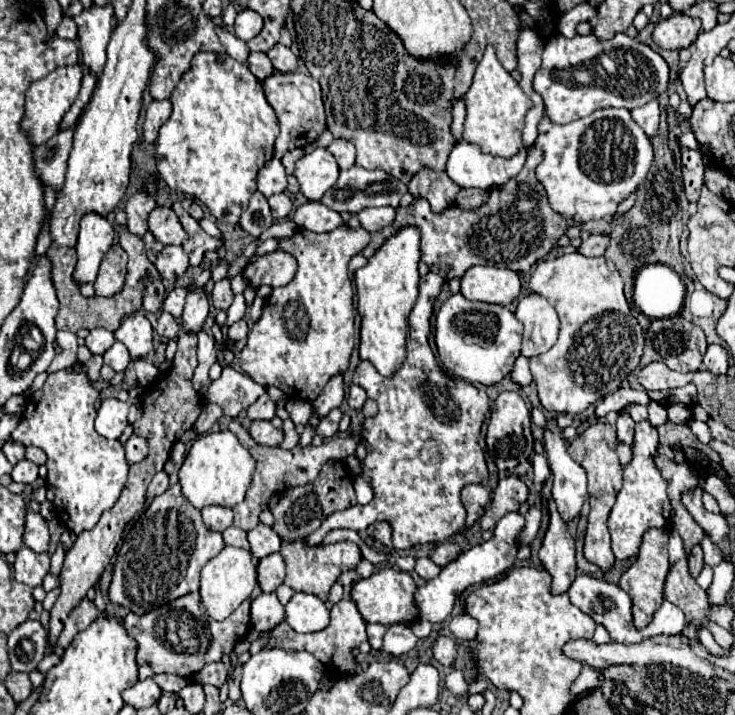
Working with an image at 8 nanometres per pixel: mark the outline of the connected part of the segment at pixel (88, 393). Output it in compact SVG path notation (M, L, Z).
M53 372L43 388L27 398L19 426L11 434L13 440L37 446L47 454L47 484L55 490L55 516L61 526L75 534L91 530L101 514L117 502L129 472L129 462L119 440L107 440L93 428L93 404L97 398L99 390L89 384L87 374Z

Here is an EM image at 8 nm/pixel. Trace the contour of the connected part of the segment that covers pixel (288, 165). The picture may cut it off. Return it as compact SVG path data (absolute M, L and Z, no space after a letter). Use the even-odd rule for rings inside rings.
M295 148L295 150L289 150L289 152L281 158L281 162L283 162L287 174L293 174L293 170L295 170L295 162L297 162L303 154L305 154L305 152L303 152L301 148Z

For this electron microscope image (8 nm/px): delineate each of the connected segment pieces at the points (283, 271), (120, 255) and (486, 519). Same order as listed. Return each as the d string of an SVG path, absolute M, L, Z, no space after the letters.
M277 250L263 256L255 254L245 266L243 276L253 288L259 288L263 284L277 288L289 284L295 276L295 270L297 270L297 260L293 260L289 252Z
M113 244L101 262L97 280L93 282L97 296L113 296L123 288L125 282L127 254L119 244Z
M509 476L501 480L489 508L485 510L481 518L481 528L493 530L495 524L501 520L501 516L519 510L519 506L527 500L527 494L529 492L527 492L525 482L521 482L517 476Z

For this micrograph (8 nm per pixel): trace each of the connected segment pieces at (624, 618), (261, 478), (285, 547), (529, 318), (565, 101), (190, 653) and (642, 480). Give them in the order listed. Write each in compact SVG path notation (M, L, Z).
M579 574L573 584L573 604L583 610L585 614L589 614L597 624L603 624L607 628L607 632L611 634L611 638L615 642L621 642L621 644L635 644L635 642L641 642L643 638L653 637L649 634L649 626L655 624L655 618L659 620L657 612L654 614L652 622L641 630L633 628L633 618L631 618L631 598L627 592L623 592L617 584L609 584L605 580L599 580L599 578L593 578L589 574Z
M231 420L229 424L229 430L239 438L239 442L249 450L249 454L257 460L257 468L255 468L255 474L253 474L253 482L251 482L251 488L247 490L247 496L245 500L233 508L233 514L235 514L235 520L233 520L233 526L249 532L253 530L257 524L259 524L259 514L263 510L269 510L273 508L273 504L277 504L277 500L281 500L281 496L293 488L293 486L301 486L301 484L307 484L307 482L313 482L321 470L321 466L327 462L327 460L343 460L351 454L355 454L355 448L359 444L359 438L357 436L335 436L331 440L325 440L321 446L295 446L293 450L283 450L283 448L271 448L271 446L261 446L257 444L249 432L237 422L237 420Z
M305 538L305 540L293 540L293 544L281 542L281 550L279 552L281 552L281 556L285 560L285 566L287 566L285 584L291 586L295 592L315 594L321 600L327 600L329 588L337 582L339 574L345 572L345 570L353 570L359 564L359 560L361 560L361 552L359 552L357 544L353 544L353 542L309 546L307 538Z
M527 294L519 300L515 310L517 320L523 322L523 350L531 358L547 352L559 334L559 318L555 308L539 294Z
M553 34L545 42L543 62L533 78L533 90L543 98L545 116L553 124L567 124L609 106L633 110L659 98L667 86L667 62L647 44L637 42L627 34L615 34L611 40L597 40L595 34L577 34L573 38Z
M199 592L185 594L145 616L137 616L129 612L123 618L123 626L131 638L137 640L137 664L149 664L153 672L177 674L183 678L195 676L205 664L219 662L223 654L231 652L235 642L247 636L251 618L249 618L249 602L245 600L229 618L217 622L209 618L201 606Z
M647 420L635 424L635 436L633 436L633 458L631 462L623 468L623 488L617 494L617 500L611 508L609 514L609 532L611 532L611 544L613 544L613 554L617 560L631 558L639 552L641 536L649 528L665 528L669 524L671 516L671 502L667 496L667 484L655 464L657 456L657 428L653 428Z

